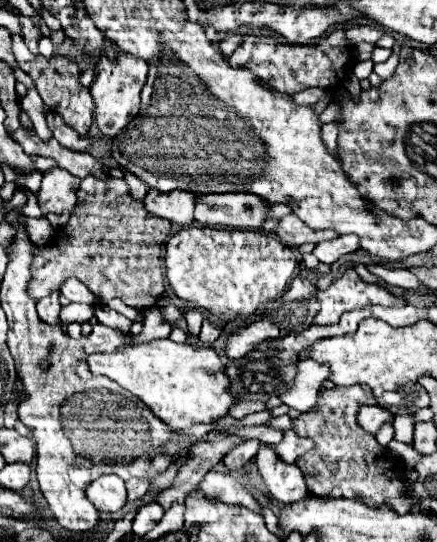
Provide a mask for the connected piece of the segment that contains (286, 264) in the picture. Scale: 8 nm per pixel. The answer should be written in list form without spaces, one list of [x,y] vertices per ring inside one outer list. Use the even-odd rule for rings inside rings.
[[[187,226],[169,238],[165,266],[167,266],[167,272],[165,272],[167,282],[171,290],[177,294],[177,298],[185,302],[185,308],[207,310],[215,314],[217,318],[221,318],[223,322],[229,322],[233,318],[255,316],[261,312],[265,302],[281,298],[299,264],[295,260],[293,250],[285,246],[273,234],[243,232],[243,230],[229,230],[229,228]]]

